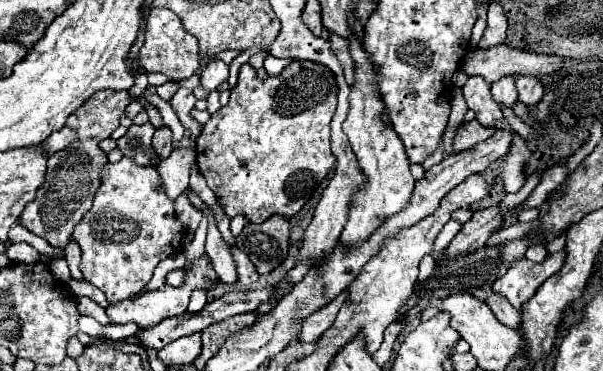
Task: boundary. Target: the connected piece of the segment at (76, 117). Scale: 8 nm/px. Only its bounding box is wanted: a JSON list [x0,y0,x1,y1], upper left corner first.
[20,90,130,248]

